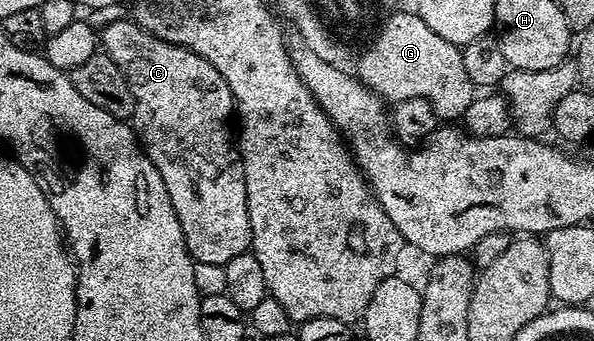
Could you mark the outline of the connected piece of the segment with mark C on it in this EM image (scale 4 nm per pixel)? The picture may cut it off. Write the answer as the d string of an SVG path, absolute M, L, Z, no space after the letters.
M130 17L119 18L101 30L101 50L111 57L117 68L121 68L127 87L135 97L130 125L139 145L143 147L143 153L157 168L165 184L165 192L169 192L173 212L177 212L177 220L192 259L196 263L224 267L229 260L233 260L233 256L248 253L251 249L251 229L243 162L239 159L239 147L232 127L231 130L227 127L227 121L233 118L235 101L221 72L217 72L209 60L197 56L186 46L166 42L142 30Z

